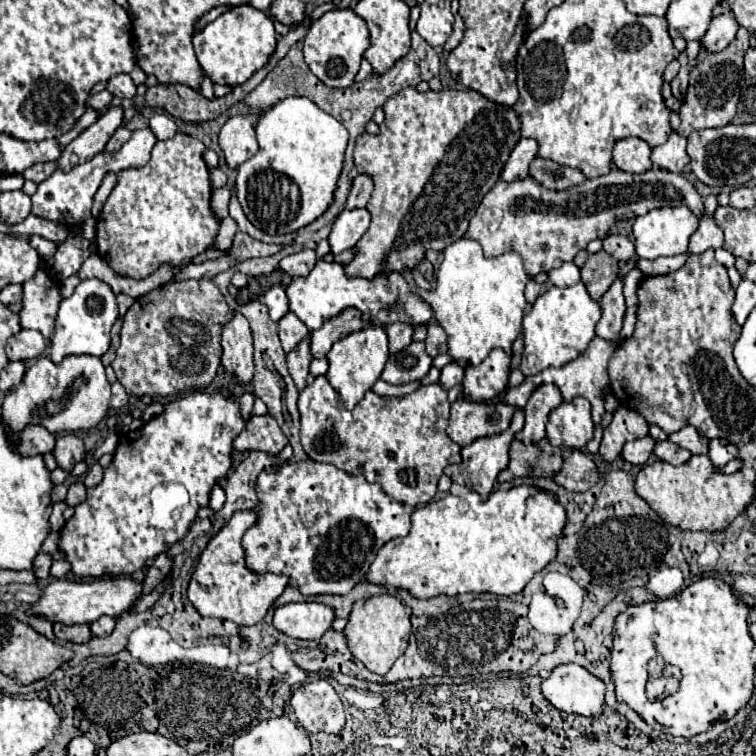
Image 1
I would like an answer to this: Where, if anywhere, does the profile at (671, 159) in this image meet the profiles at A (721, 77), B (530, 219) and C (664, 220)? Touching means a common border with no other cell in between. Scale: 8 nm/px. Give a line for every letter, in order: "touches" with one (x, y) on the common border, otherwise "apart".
A: touches (680, 135)
B: touches (668, 170)
C: apart

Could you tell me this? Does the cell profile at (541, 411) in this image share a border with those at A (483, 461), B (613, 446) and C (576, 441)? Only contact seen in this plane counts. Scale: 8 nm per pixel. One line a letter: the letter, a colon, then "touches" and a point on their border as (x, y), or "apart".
A: touches (523, 424)
B: apart
C: touches (547, 418)

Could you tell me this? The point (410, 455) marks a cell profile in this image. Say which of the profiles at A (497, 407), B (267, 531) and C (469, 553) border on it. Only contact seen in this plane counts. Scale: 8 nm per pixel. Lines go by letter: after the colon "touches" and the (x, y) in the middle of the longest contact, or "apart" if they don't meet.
A: touches (446, 427)
B: touches (364, 478)
C: touches (422, 505)

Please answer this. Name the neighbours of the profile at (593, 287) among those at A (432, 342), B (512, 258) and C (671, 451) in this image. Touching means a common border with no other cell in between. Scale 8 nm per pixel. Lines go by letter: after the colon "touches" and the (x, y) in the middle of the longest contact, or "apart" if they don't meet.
A: apart
B: apart
C: apart

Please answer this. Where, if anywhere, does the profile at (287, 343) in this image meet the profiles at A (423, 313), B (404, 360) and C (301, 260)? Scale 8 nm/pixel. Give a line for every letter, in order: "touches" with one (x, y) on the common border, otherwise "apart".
A: touches (300, 320)
B: apart
C: apart

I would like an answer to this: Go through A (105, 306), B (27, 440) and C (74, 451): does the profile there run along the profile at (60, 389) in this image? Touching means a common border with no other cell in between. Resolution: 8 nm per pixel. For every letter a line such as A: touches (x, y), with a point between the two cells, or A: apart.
A: touches (73, 354)
B: touches (35, 423)
C: touches (68, 433)

